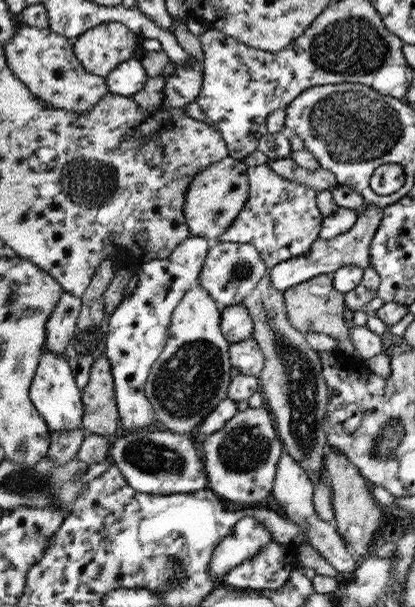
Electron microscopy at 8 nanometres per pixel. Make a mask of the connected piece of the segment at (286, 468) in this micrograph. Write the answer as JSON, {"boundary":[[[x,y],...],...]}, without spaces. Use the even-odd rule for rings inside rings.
{"boundary":[[[288,453],[280,457],[278,472],[275,475],[273,488],[273,501],[277,507],[281,509],[283,515],[292,520],[304,533],[304,545],[312,545],[317,549],[329,562],[332,567],[335,567],[342,573],[354,573],[359,566],[356,558],[347,550],[342,537],[337,531],[326,521],[322,521],[315,512],[313,504],[313,482],[310,480],[306,471],[300,465],[294,462],[294,458]]]}

